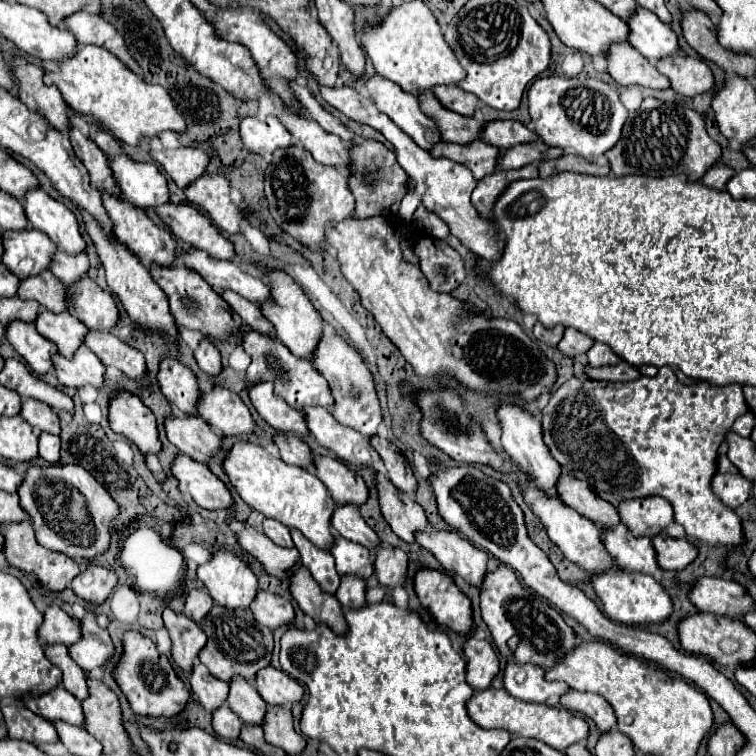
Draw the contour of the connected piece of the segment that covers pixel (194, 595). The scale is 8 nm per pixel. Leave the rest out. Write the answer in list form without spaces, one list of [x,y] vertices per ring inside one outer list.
[[[193,589],[187,593],[187,601],[185,601],[185,615],[189,619],[193,619],[197,625],[203,623],[203,619],[209,615],[213,607],[211,595],[203,589]]]

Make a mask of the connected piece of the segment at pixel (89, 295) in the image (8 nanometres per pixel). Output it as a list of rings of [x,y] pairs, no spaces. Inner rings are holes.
[[[83,277],[79,285],[69,289],[71,307],[69,313],[83,321],[93,331],[109,331],[119,321],[119,309],[115,299],[105,293],[95,281]]]

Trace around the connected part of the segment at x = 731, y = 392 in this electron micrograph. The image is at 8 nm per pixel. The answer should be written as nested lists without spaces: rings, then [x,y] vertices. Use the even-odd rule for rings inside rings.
[[[661,367],[657,371],[655,377],[639,377],[635,381],[627,381],[627,383],[609,383],[609,381],[579,381],[577,377],[569,379],[567,383],[563,383],[561,387],[557,387],[551,397],[549,397],[549,403],[545,405],[543,409],[543,435],[545,435],[545,445],[549,447],[551,451],[551,457],[561,463],[563,467],[563,473],[567,475],[573,475],[581,481],[587,481],[591,485],[593,491],[601,493],[613,493],[617,499],[619,499],[619,493],[621,493],[621,499],[645,499],[645,497],[651,497],[651,495],[659,495],[663,499],[667,499],[671,505],[673,505],[673,511],[675,511],[675,521],[679,525],[685,527],[687,531],[687,537],[691,539],[699,539],[701,543],[705,543],[707,547],[741,547],[745,545],[745,533],[743,533],[743,525],[741,525],[741,519],[731,511],[731,509],[725,509],[725,505],[711,493],[711,477],[715,475],[715,467],[717,467],[717,449],[719,445],[723,443],[723,433],[727,429],[731,429],[733,421],[747,413],[747,403],[743,399],[743,391],[741,391],[741,385],[737,383],[729,383],[729,385],[713,385],[713,383],[707,383],[707,381],[697,381],[693,385],[683,385],[675,379],[675,373],[671,371],[671,367]]]

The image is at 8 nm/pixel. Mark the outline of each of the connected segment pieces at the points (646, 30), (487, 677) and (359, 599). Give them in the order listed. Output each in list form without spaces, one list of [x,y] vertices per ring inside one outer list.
[[[639,7],[629,21],[629,27],[631,27],[629,43],[649,61],[681,55],[681,47],[675,31],[663,21],[659,21],[655,13]]]
[[[471,635],[463,651],[467,655],[467,683],[475,691],[489,689],[493,679],[499,675],[499,659],[491,643]]]
[[[343,577],[339,595],[335,595],[345,611],[349,609],[363,609],[367,605],[365,597],[365,581],[359,581],[357,577]]]

